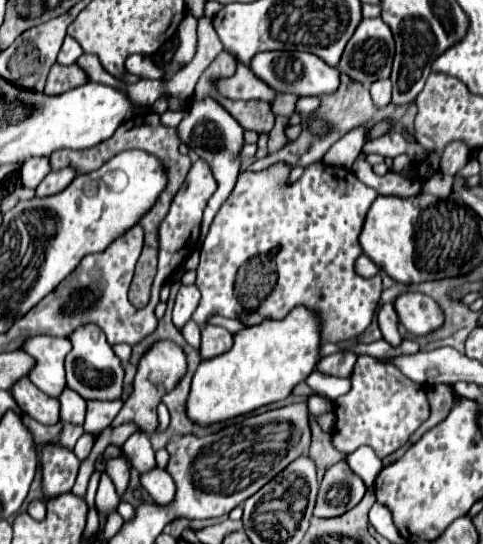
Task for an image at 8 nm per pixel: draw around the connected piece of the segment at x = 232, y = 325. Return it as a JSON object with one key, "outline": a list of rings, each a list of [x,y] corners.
{"outline":[[[218,315],[211,317],[208,323],[227,328],[231,334],[237,334],[237,332],[241,332],[241,328],[247,328],[245,324],[237,322],[237,319],[228,319]]]}

